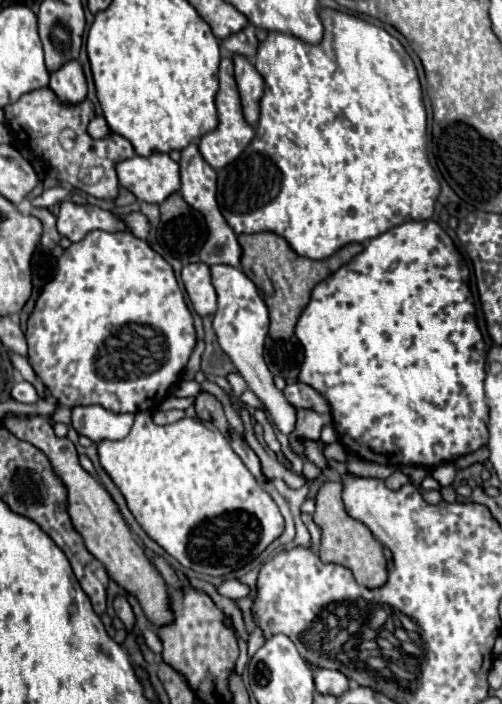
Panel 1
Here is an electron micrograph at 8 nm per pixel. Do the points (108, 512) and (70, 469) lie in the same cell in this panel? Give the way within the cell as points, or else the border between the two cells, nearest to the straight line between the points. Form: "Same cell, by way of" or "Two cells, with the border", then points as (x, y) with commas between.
Same cell, by way of (108, 506), (78, 469)

